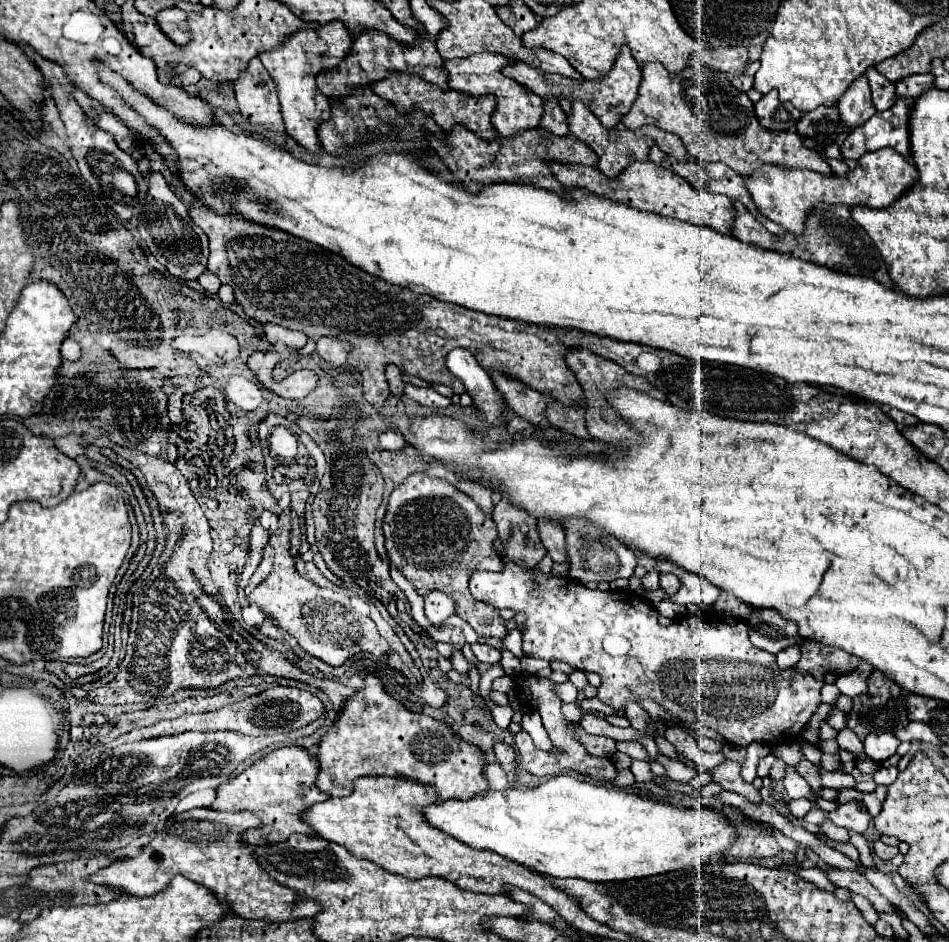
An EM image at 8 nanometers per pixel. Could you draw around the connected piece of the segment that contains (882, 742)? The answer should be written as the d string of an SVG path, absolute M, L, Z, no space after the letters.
M869 733L865 737L865 753L873 759L873 761L885 761L891 755L895 755L897 747L899 747L899 739L893 733Z

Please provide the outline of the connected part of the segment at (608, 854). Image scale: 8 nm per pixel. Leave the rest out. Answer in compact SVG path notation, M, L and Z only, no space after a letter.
M555 775L533 789L487 789L487 793L471 797L467 801L437 801L427 805L427 809L423 809L423 815L431 827L455 837L457 841L473 849L493 851L505 859L557 879L577 877L595 883L639 879L685 867L699 867L709 863L711 855L721 855L735 843L735 829L717 811L705 807L679 809L669 803L651 801L637 793L607 789L603 785L579 781L569 775Z

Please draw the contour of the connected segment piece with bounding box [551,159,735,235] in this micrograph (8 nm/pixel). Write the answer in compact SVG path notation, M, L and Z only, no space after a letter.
M633 159L633 163L629 163L619 173L619 177L615 177L615 179L605 177L595 167L587 167L587 165L561 165L559 161L553 161L551 171L557 177L557 181L563 183L565 187L577 185L577 187L589 189L595 195L609 197L613 201L637 207L641 211L653 211L653 213L659 213L659 215L665 215L665 217L675 217L675 219L689 221L689 223L695 223L695 225L709 225L709 227L713 227L713 229L717 229L719 233L725 233L725 235L729 235L729 231L733 227L735 211L733 211L733 205L731 205L729 197L721 197L717 193L697 191L683 177L675 175L673 171L661 169L659 165L655 165L651 161L637 161L637 159Z

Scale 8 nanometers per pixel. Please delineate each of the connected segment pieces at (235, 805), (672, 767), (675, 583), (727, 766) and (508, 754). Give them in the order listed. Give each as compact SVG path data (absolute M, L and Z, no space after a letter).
M281 747L259 761L255 761L251 767L247 767L243 773L233 777L231 781L217 787L217 797L209 809L213 811L251 811L255 817L261 819L261 827L247 829L243 833L243 843L251 845L263 845L263 843L279 843L285 841L291 833L307 833L313 835L311 829L301 821L303 809L307 809L313 803L325 801L329 795L321 793L315 787L319 765L313 755L309 755L303 747Z
M659 755L659 763L665 767L667 775L673 781L679 781L679 783L689 783L697 775L697 771L695 771L693 765L683 763L683 761L673 761L673 759L665 757L665 755Z
M661 573L661 589L665 591L665 593L669 593L669 595L673 595L673 593L677 593L677 589L681 587L681 581L679 581L679 577L677 575L673 575L673 573Z
M725 761L725 763L717 765L717 767L711 771L711 775L713 775L713 781L719 783L723 789L735 791L735 793L739 793L739 795L751 799L753 803L761 803L759 791L757 791L751 783L743 781L743 777L741 777L741 767L739 767L735 761Z
M497 743L495 745L497 749L495 749L495 753L497 753L497 761L503 765L503 769L507 771L507 775L509 775L509 785L513 785L513 777L515 777L515 751L513 751L513 747L509 747L509 745L501 745L501 743Z

